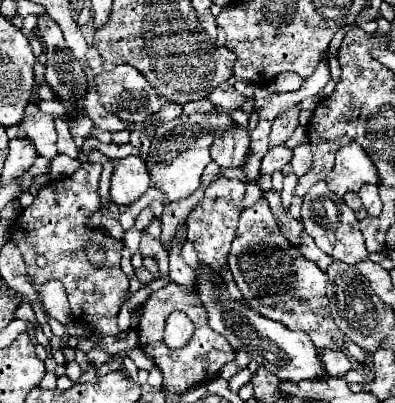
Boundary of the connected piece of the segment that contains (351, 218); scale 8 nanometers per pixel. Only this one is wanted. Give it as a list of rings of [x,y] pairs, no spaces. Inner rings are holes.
[[[317,182],[305,196],[301,206],[301,220],[305,226],[305,232],[311,234],[315,244],[329,254],[335,260],[341,260],[345,264],[357,264],[361,260],[369,258],[369,252],[365,248],[363,234],[359,232],[359,222],[355,218],[355,212],[343,202],[343,198],[335,196],[325,182]]]

